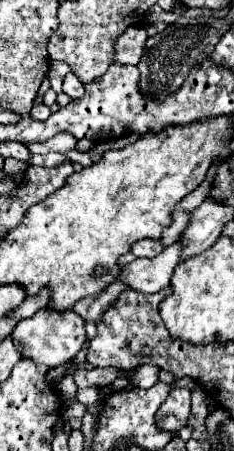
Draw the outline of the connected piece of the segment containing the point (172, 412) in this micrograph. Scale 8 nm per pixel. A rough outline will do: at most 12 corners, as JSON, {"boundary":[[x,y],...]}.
{"boundary":[[174,387],[156,413],[178,433],[190,417],[190,389]]}

